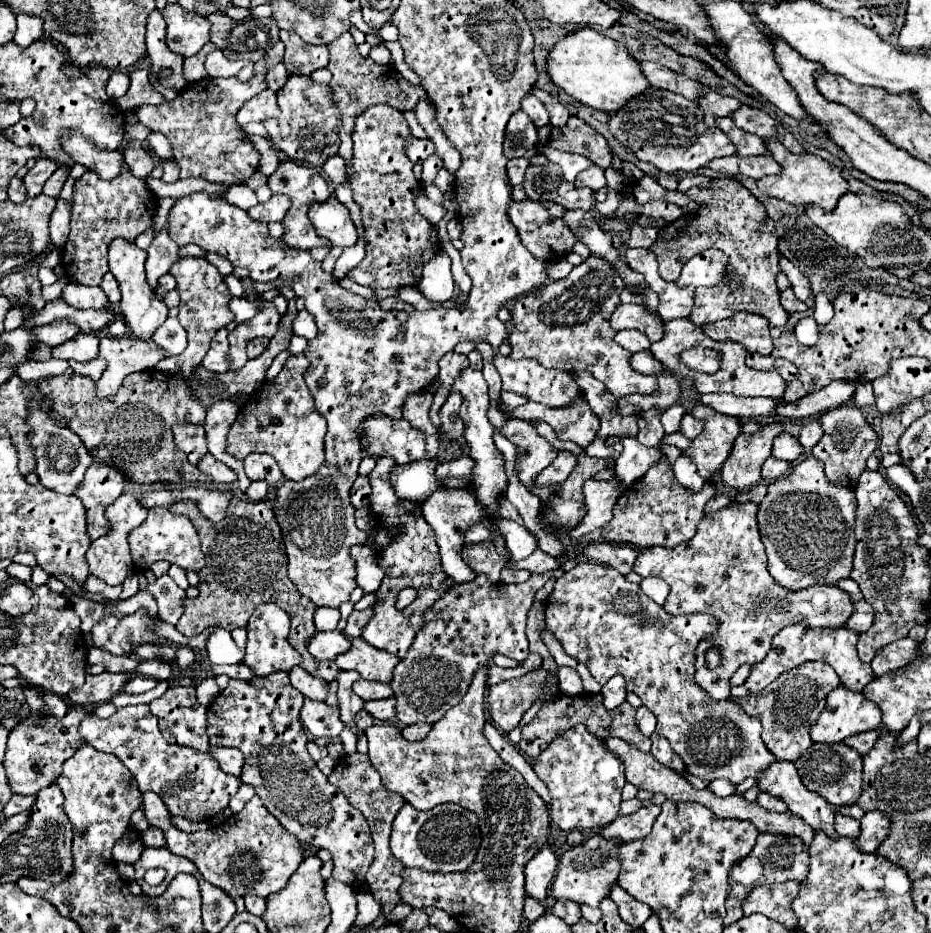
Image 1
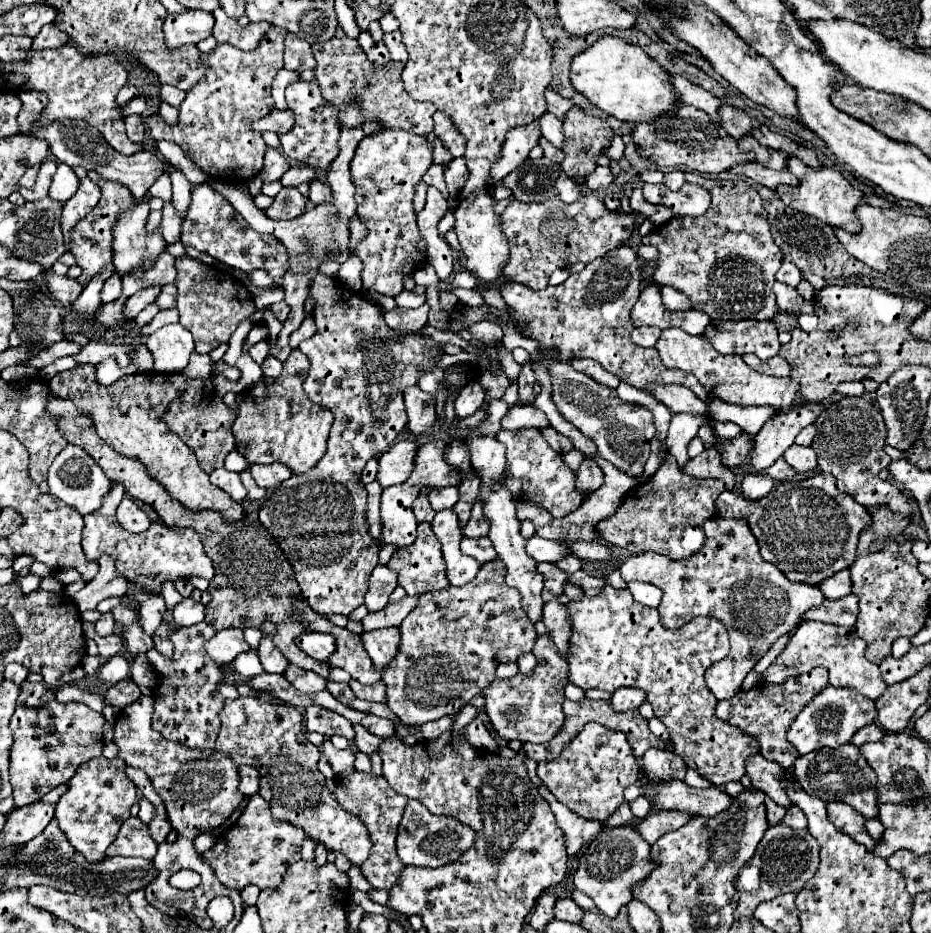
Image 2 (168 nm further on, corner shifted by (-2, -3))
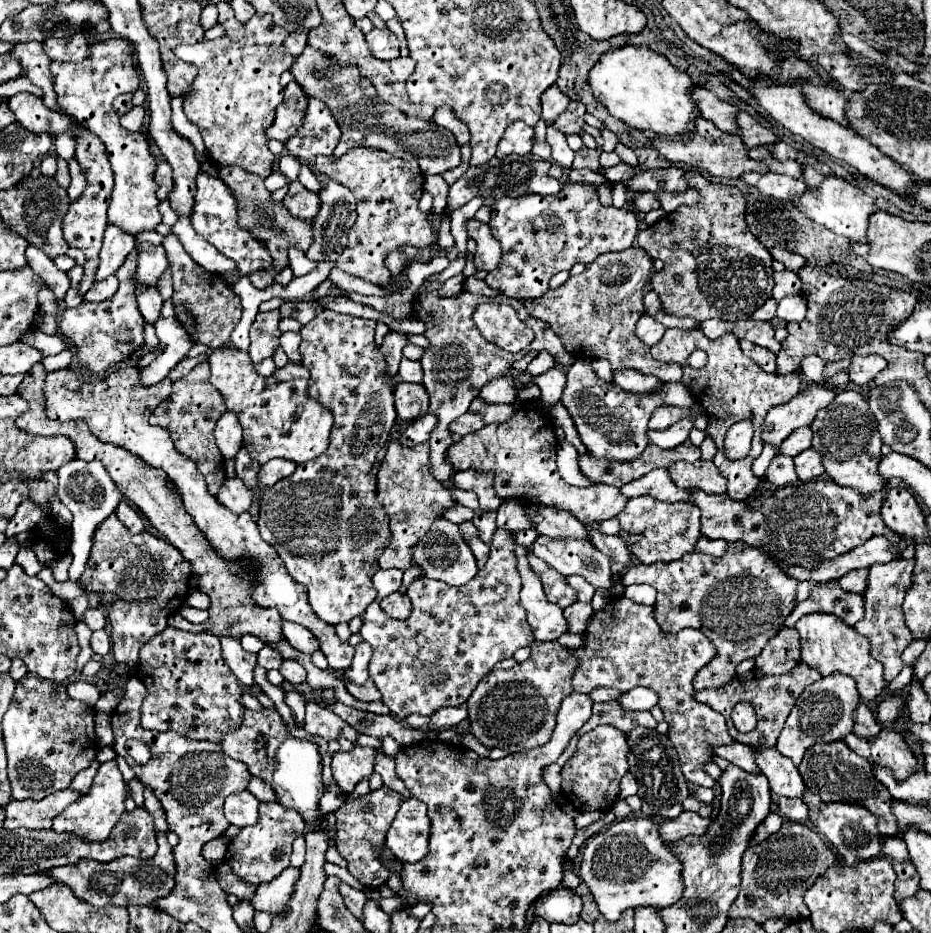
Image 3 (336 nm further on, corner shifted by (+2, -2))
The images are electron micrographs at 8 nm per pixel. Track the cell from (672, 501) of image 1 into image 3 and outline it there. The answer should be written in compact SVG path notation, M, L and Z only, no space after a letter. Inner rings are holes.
M642 495L636 499L628 499L624 511L616 515L620 521L620 527L628 531L630 535L640 535L642 539L638 543L626 543L630 553L638 557L642 563L650 565L656 561L676 561L686 553L692 553L700 533L700 509L692 501L678 501L678 503L666 503L658 501L650 495Z

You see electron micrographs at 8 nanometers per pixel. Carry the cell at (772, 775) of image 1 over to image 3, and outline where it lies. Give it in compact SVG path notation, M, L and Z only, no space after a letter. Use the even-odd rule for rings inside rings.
M734 741L732 745L722 745L722 747L718 747L714 753L716 753L718 757L728 759L728 761L730 761L732 765L736 765L736 767L742 767L744 771L748 771L748 773L752 773L752 775L758 775L758 773L760 773L758 765L756 765L756 753L754 753L752 747L746 747L746 745L742 745L742 743Z

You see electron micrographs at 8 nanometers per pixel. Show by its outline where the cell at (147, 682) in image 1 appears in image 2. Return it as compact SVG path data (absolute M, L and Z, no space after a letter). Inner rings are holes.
M130 678L120 680L118 684L110 686L110 688L106 690L106 694L104 694L104 702L106 702L108 706L120 708L120 710L126 708L128 704L136 702L138 698L140 698L140 688L138 688Z

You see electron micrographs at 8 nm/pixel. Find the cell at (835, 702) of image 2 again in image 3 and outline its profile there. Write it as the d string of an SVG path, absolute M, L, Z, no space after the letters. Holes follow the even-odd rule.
M848 675L822 677L820 681L806 687L806 691L798 697L798 701L794 705L794 711L788 715L788 719L784 723L784 729L778 737L776 749L782 755L790 757L796 765L800 765L804 751L808 747L812 747L814 743L838 741L838 739L844 739L852 731L854 711L860 703L862 703L862 699L856 691L854 679L850 679Z

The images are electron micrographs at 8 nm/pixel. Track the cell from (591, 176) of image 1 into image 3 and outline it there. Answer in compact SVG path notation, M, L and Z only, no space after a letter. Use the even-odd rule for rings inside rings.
M620 163L620 165L616 165L616 167L600 169L598 173L600 173L606 181L610 181L610 183L624 183L624 181L628 181L630 177L634 177L636 169L630 167L630 165L626 165L626 163Z

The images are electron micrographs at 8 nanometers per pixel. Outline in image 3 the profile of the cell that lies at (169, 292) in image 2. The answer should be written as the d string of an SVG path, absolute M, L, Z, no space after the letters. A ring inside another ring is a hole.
M170 269L158 281L158 291L160 291L160 295L162 295L164 301L168 301L172 297L172 271Z

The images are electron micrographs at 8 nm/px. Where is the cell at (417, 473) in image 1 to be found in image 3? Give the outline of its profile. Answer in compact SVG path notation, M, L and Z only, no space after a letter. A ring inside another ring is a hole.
M454 505L454 507L446 509L444 517L452 523L462 523L462 521L470 521L474 517L474 511L468 507L462 507L462 505Z

